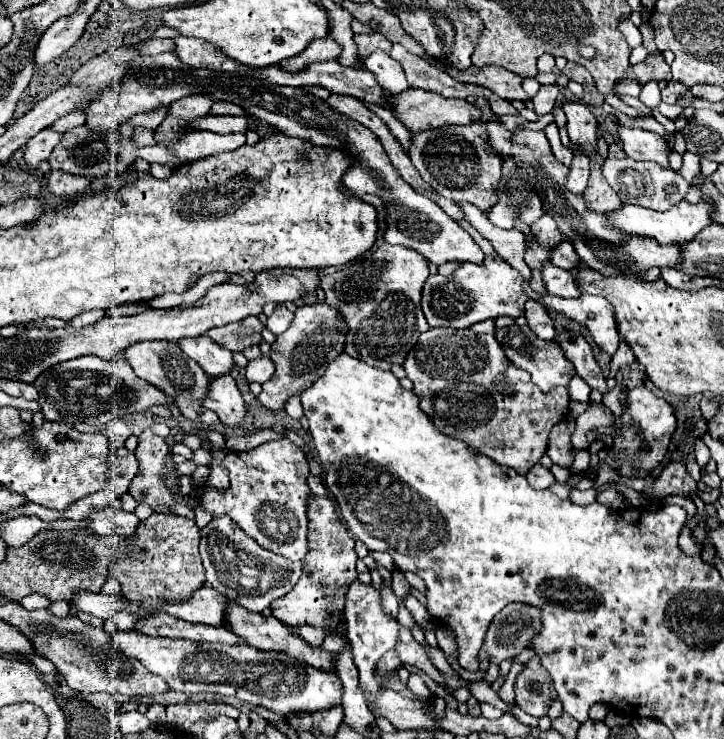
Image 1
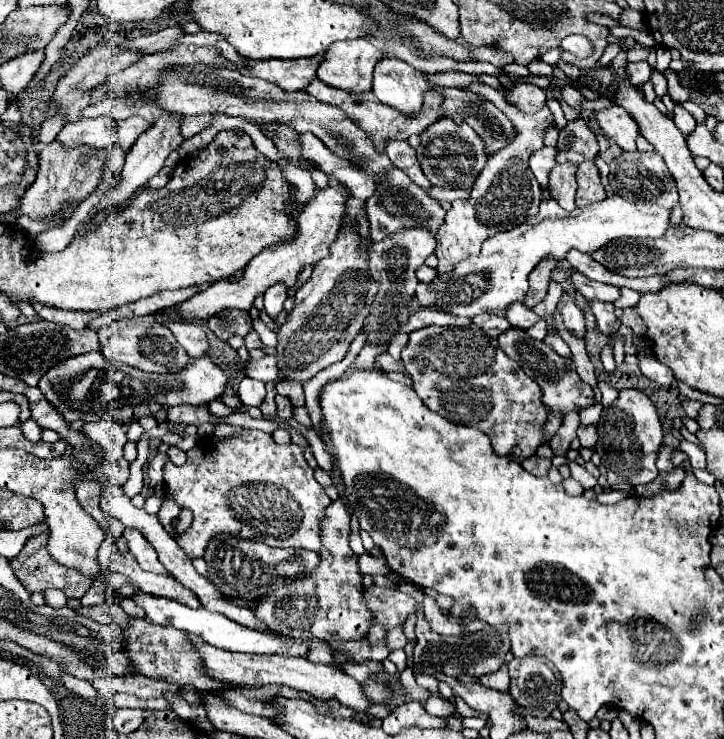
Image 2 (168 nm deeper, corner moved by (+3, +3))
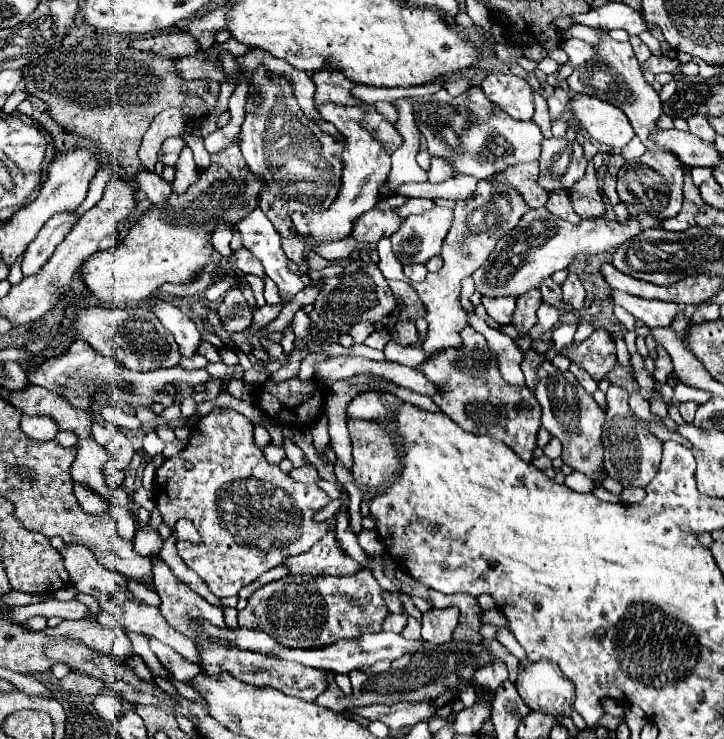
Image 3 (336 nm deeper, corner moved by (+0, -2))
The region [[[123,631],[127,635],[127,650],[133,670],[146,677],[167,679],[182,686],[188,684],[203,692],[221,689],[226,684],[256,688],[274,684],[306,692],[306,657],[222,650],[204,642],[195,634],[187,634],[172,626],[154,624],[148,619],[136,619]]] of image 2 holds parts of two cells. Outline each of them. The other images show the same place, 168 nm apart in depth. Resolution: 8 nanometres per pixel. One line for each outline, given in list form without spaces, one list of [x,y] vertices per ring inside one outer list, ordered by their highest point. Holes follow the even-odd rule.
[[[136,619],[131,625],[124,627],[123,631],[127,635],[127,650],[135,673],[167,679],[182,686],[188,684],[203,692],[221,689],[226,685],[205,675],[205,667],[197,651],[190,645],[187,632],[172,626],[154,624],[148,619]]]
[[[188,634],[188,641],[197,651],[205,667],[205,675],[227,685],[246,685],[256,688],[266,685],[288,686],[298,692],[306,692],[306,657],[294,658],[285,654],[253,654],[232,652],[216,648],[195,634]]]

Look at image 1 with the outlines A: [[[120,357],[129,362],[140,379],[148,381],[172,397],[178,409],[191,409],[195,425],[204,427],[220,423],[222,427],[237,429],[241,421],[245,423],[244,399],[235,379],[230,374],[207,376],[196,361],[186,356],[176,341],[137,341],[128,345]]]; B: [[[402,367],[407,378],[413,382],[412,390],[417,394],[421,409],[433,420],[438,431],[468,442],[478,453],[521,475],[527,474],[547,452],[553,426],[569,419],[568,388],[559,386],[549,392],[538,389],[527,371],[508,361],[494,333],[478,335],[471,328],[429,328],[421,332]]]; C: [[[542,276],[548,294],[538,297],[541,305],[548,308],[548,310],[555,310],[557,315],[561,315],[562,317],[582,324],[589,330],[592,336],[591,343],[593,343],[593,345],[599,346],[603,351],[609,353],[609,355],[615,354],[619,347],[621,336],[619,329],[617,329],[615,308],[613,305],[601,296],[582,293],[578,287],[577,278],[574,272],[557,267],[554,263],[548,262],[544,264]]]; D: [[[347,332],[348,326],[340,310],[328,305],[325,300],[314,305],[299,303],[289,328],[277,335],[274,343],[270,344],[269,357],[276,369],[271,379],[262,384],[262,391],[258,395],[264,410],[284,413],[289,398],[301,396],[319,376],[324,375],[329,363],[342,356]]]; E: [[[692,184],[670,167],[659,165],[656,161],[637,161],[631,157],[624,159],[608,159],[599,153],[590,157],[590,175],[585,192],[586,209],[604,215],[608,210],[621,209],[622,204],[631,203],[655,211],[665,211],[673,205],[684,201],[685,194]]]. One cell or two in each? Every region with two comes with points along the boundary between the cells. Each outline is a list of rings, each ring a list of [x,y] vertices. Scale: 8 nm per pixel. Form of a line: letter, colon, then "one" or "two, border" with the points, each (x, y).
A: two, border (209, 377), (205, 396), (201, 404), (205, 408), (212, 410), (217, 415), (219, 422)
B: one
C: two, border (548, 294), (562, 297), (576, 297), (582, 294)
D: one
E: two, border (606, 158), (601, 167), (601, 174), (622, 203)

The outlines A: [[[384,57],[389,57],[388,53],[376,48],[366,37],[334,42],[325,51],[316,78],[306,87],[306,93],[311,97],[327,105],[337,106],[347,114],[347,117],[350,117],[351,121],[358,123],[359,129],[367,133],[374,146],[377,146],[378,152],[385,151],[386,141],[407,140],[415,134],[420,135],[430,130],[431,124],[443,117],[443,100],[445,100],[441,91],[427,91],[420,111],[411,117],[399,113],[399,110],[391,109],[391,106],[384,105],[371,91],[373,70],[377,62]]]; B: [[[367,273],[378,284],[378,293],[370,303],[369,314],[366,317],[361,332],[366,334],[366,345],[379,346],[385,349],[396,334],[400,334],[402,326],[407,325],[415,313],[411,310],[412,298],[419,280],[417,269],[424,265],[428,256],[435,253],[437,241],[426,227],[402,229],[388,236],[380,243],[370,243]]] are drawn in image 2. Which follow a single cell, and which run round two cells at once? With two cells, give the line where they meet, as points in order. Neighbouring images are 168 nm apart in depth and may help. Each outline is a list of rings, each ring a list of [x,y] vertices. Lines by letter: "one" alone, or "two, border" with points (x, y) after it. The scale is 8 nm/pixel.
A: two, border (315, 78), (335, 88), (346, 89), (349, 92), (370, 91)
B: one

